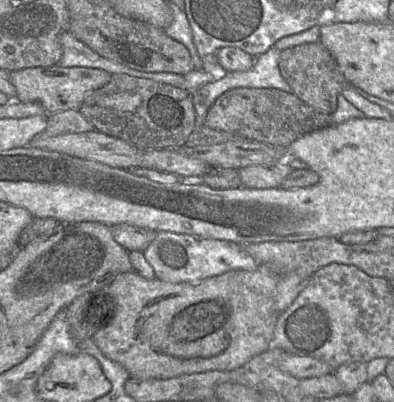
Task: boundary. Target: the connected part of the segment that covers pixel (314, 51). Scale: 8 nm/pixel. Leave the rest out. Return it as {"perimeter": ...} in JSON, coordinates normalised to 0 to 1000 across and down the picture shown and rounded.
{"perimeter":[[[772,107],[711,132],[708,172],[741,229],[777,259],[845,286],[858,266],[858,236],[888,214],[840,129],[815,107]]]}

